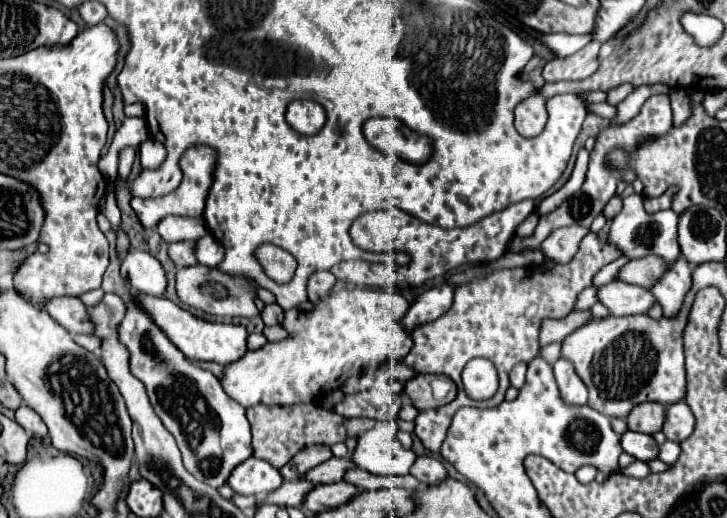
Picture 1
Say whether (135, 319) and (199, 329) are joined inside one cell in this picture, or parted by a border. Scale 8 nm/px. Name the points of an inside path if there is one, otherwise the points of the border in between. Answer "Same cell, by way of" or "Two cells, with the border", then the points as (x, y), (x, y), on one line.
Two cells, with the border (130, 298), (144, 312), (149, 313), (149, 317), (154, 321), (154, 324), (157, 324), (166, 333), (170, 342), (175, 344), (185, 355)

